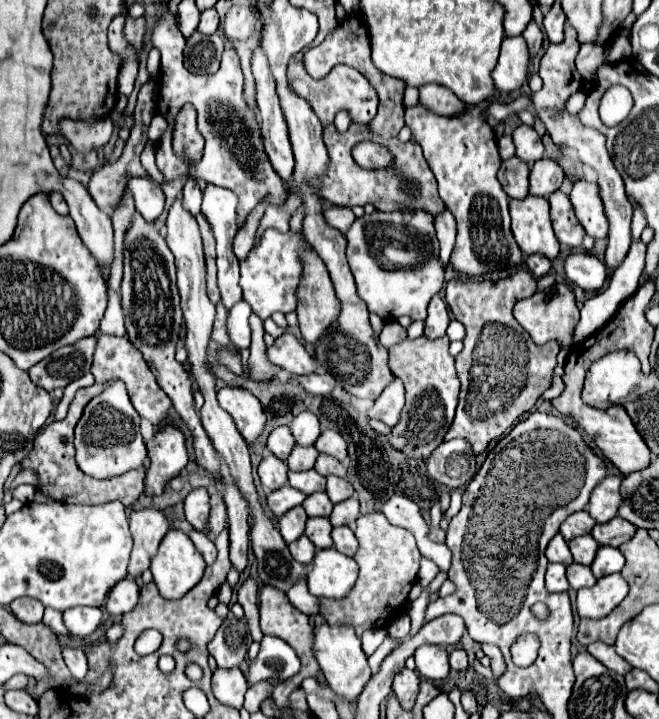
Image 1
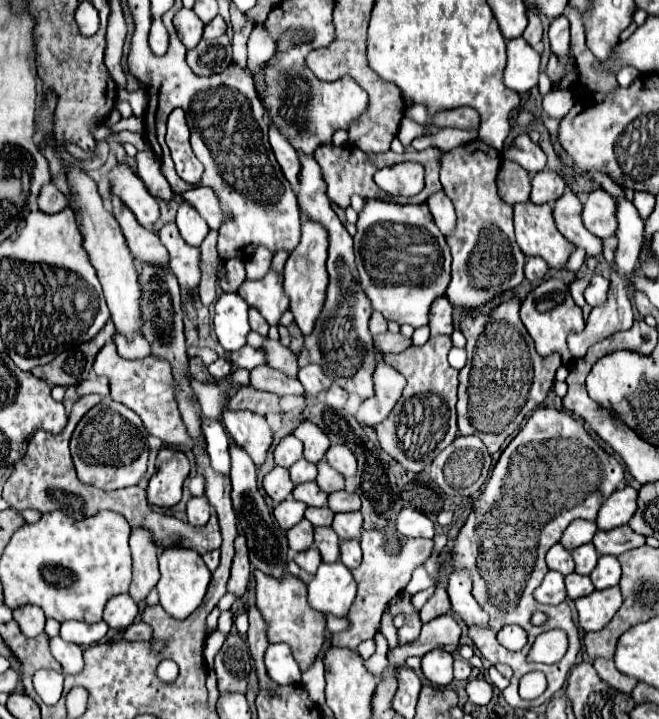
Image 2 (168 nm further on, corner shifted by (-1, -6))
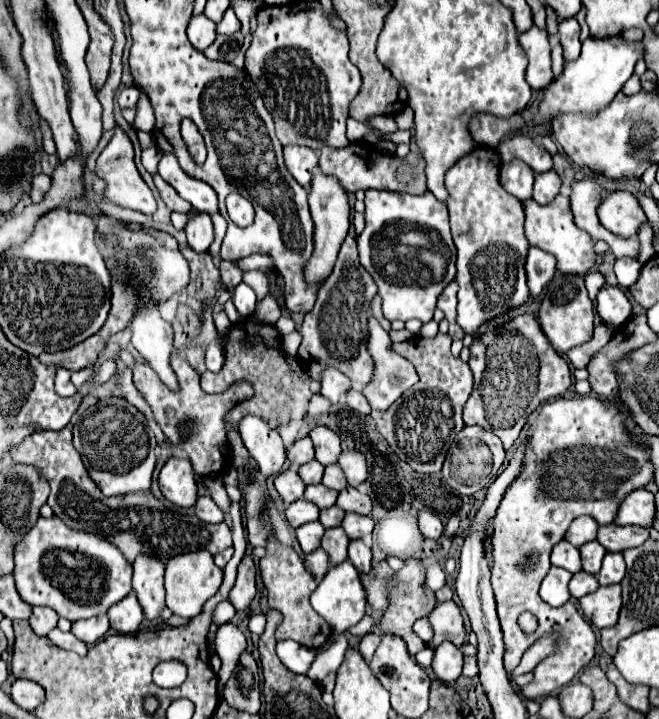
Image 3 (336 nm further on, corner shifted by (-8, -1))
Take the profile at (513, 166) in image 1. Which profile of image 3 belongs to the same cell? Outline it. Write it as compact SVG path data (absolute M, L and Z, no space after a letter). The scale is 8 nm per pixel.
M520 159L510 161L500 167L500 183L502 187L520 201L532 197L534 187L534 171Z

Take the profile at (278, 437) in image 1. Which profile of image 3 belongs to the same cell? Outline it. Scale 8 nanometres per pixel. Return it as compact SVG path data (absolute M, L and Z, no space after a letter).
M304 437L304 439L298 439L288 451L288 461L294 463L294 465L304 465L308 461L314 459L314 449L312 449L312 441L310 437Z

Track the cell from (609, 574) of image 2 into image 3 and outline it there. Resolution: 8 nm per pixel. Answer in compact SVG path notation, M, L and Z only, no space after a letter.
M606 553L604 561L602 561L602 569L598 573L598 581L600 581L600 585L620 583L624 573L626 573L626 565L624 565L622 553Z

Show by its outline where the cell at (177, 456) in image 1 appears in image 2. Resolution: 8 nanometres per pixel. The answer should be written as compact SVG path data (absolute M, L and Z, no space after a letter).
M161 448L157 454L155 474L147 486L147 500L157 506L171 508L179 504L183 482L189 476L189 460L183 452L173 448Z

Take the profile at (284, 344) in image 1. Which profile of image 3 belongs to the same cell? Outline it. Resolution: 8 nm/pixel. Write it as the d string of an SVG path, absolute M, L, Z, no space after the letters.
M326 367L322 371L322 379L320 381L322 381L322 391L320 393L326 399L330 399L332 403L336 403L340 399L340 395L346 393L352 387L352 381L342 371L338 371L334 367Z

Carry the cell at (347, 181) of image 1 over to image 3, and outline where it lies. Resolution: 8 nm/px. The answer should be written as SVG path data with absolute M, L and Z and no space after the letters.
M356 141L356 143L350 143L348 147L342 147L342 149L332 149L332 147L322 147L322 149L320 149L320 171L322 171L324 175L336 177L346 193L354 193L354 191L358 191L358 189L362 189L362 191L366 191L366 189L404 191L404 193L410 193L410 195L422 195L422 193L426 193L428 187L426 187L426 173L424 173L424 167L426 167L424 157L410 153L406 161L416 167L416 181L414 181L412 185L400 185L400 183L396 181L394 171L396 171L396 167L398 167L402 161L400 161L398 157L394 157L394 155L382 153L376 145L368 145L368 143Z

